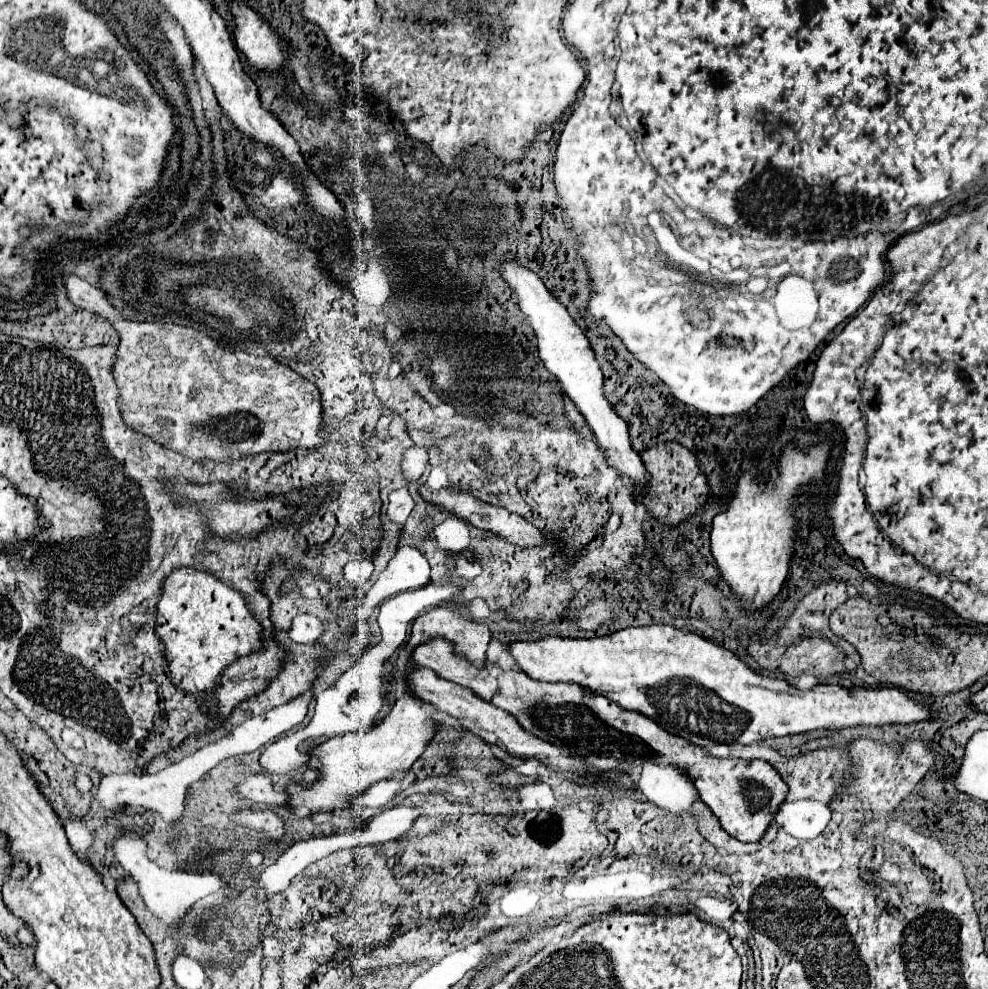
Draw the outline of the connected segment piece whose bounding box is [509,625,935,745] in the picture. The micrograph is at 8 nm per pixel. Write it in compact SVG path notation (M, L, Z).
M671 625L629 627L605 637L571 639L571 637L545 637L537 641L513 641L509 643L509 655L517 665L537 681L563 681L577 683L593 693L605 695L627 711L637 711L665 731L685 737L697 745L707 743L741 743L749 745L757 739L785 737L793 733L805 733L813 729L841 729L859 725L907 725L929 721L935 717L935 709L905 693L901 687L841 687L841 685L815 685L809 691L801 691L783 679L767 677L745 665L733 651L703 639L697 633L687 633Z

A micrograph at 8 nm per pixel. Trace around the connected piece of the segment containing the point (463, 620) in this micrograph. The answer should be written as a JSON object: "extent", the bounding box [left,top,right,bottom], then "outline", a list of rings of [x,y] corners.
{"extent":[407,607,491,667],"outline":[[[435,607],[435,609],[427,611],[423,617],[415,619],[411,639],[407,643],[407,651],[411,653],[413,647],[417,647],[417,643],[425,643],[425,641],[429,641],[433,637],[445,637],[445,639],[453,641],[455,649],[459,653],[465,653],[465,657],[469,657],[471,663],[479,667],[485,661],[485,651],[487,651],[487,645],[489,645],[489,639],[491,639],[491,631],[489,631],[489,627],[485,623],[473,621],[465,613],[457,613],[455,609],[449,609],[449,607]]]}

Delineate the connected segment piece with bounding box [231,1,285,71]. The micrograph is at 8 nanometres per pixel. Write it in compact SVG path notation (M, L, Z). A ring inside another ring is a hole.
M231 1L231 13L237 23L233 31L237 49L245 53L249 65L261 71L279 71L285 65L285 55L271 27L243 3Z

